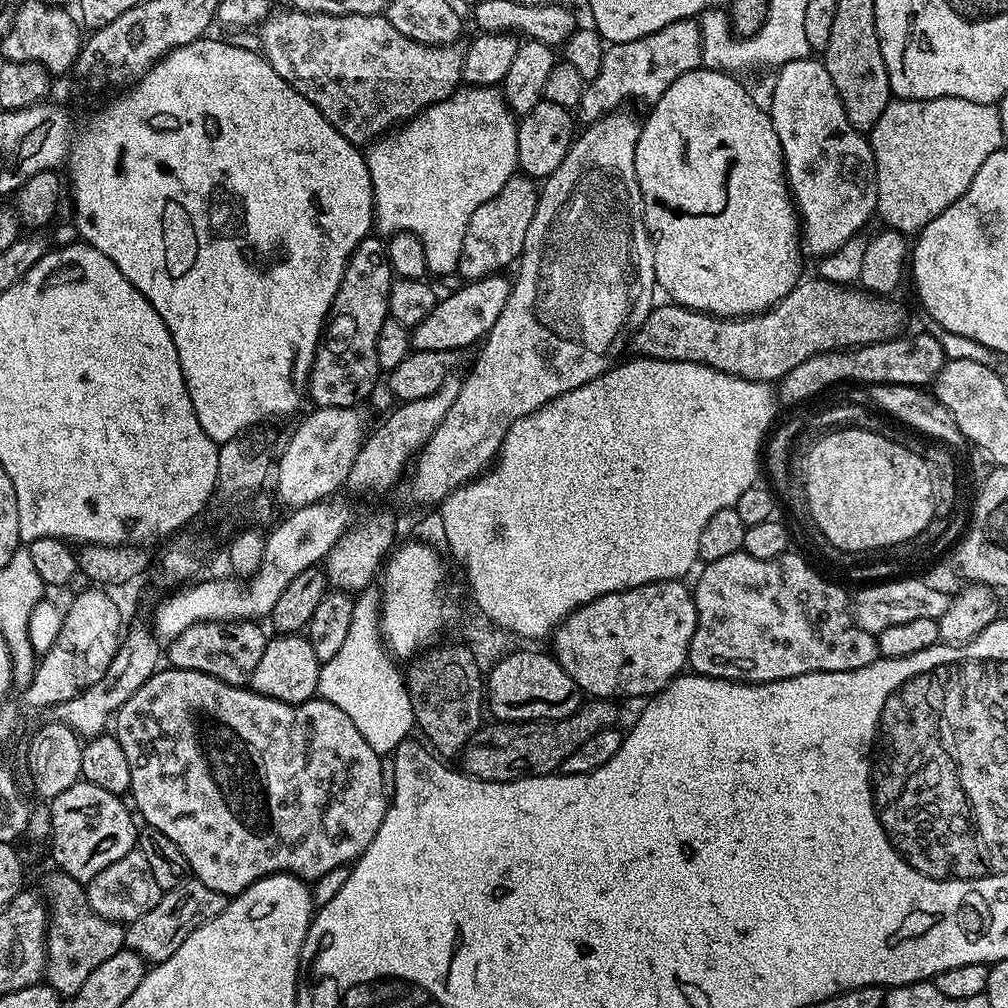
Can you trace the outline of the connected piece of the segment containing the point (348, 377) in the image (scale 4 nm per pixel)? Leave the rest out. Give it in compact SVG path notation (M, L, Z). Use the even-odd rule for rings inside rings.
M370 234L354 250L342 278L342 286L332 303L331 313L326 321L324 335L316 350L316 357L308 375L307 395L312 396L316 408L355 408L376 388L376 379L382 376L378 362L378 334L384 321L389 319L388 295L394 279L392 259L388 257L388 244L381 237Z

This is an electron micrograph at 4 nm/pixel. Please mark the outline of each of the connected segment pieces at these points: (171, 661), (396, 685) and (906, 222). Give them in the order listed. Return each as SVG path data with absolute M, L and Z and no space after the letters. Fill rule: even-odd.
M250 620L198 622L170 641L166 648L167 663L173 668L210 674L227 684L247 685L270 639L269 633L264 633L260 627Z
M369 586L355 597L350 631L338 654L321 663L316 691L319 699L338 706L338 710L358 726L358 734L370 742L374 751L391 754L413 735L416 719L405 673L396 669L397 661L390 655L380 634L381 593L374 589Z
M934 98L933 100L889 100L882 118L874 122L870 133L872 153L876 159L876 212L887 227L903 234L918 234L946 206L958 202L974 182L982 162L999 148L1005 147L1002 118L997 105L966 102L966 98Z

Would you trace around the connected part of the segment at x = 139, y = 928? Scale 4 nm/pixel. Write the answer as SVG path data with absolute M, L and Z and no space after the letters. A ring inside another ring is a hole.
M189 878L177 888L169 888L163 893L154 906L154 910L146 910L142 918L138 918L132 924L127 925L124 934L124 943L127 951L137 952L149 965L155 966L166 962L195 928L201 928L206 922L218 918L222 910L226 910L229 897L218 894L218 890L210 890L203 882L195 878Z

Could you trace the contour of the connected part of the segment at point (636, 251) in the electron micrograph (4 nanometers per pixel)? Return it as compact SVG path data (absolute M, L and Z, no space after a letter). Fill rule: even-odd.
M617 110L605 116L604 119L597 120L595 124L585 127L579 136L573 140L568 156L562 158L562 166L558 166L558 170L554 170L554 174L550 174L543 181L538 192L534 222L530 222L530 230L526 230L524 253L520 255L518 261L520 277L515 277L512 285L512 296L506 302L506 310L502 310L502 314L498 314L498 322L494 322L494 326L479 345L480 357L473 362L472 373L466 378L463 377L458 390L458 398L454 398L454 406L450 406L450 411L446 413L442 426L438 426L438 430L434 430L430 442L426 442L426 446L420 450L420 455L415 457L414 467L410 472L412 481L408 484L408 492L412 495L414 503L439 506L451 492L476 480L499 457L503 440L506 438L507 431L514 426L514 422L534 414L535 411L546 406L548 402L558 398L559 395L585 386L586 383L599 378L600 375L612 368L621 359L620 351L626 348L632 335L637 332L642 326L642 322L646 322L646 318L652 313L654 307L652 295L657 295L658 292L656 275L654 274L654 250L652 249L652 238L648 234L648 227L644 221L642 190L638 186L638 178L634 170L634 150L638 146L642 124L639 119L635 120L630 113L624 111L628 110Z

